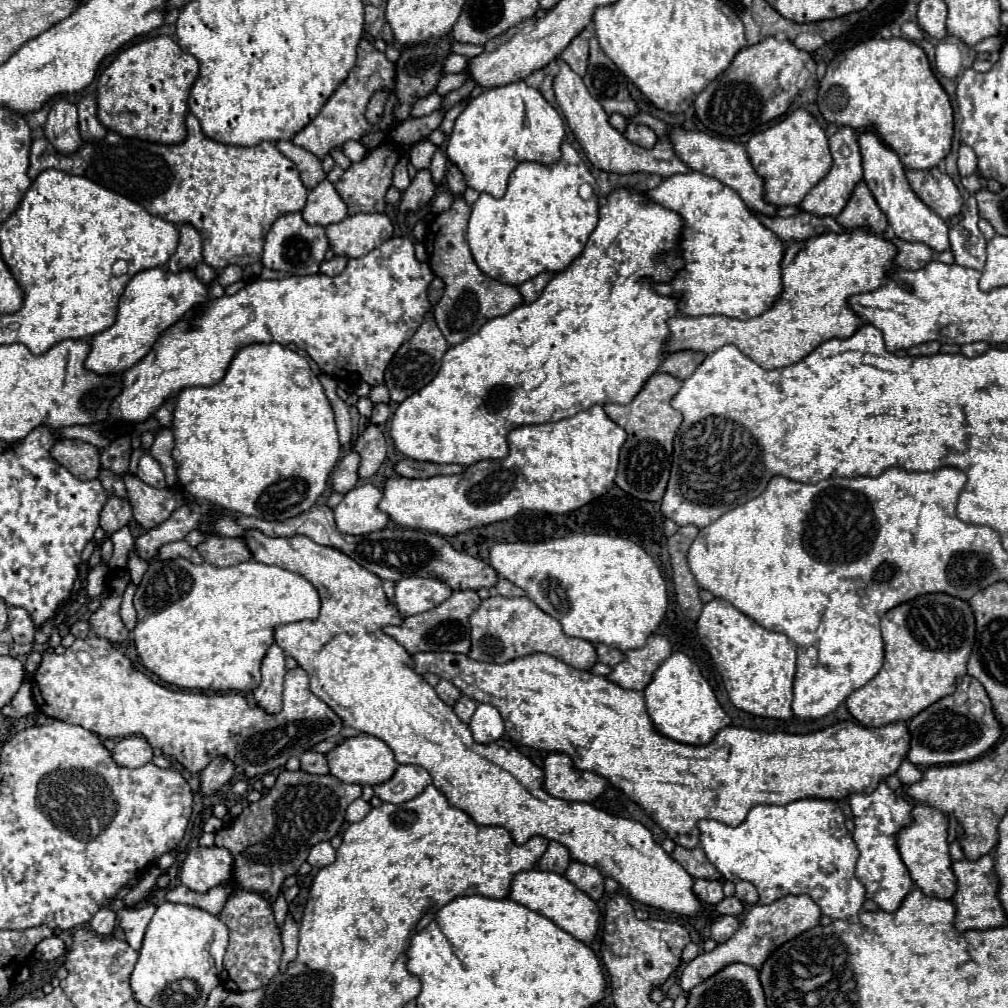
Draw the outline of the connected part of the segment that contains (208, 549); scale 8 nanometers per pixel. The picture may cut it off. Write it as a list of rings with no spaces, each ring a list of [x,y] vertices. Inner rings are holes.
[[[208,536],[202,546],[196,548],[206,562],[214,566],[234,566],[246,560],[252,560],[252,552],[246,546],[244,538],[222,538]]]

